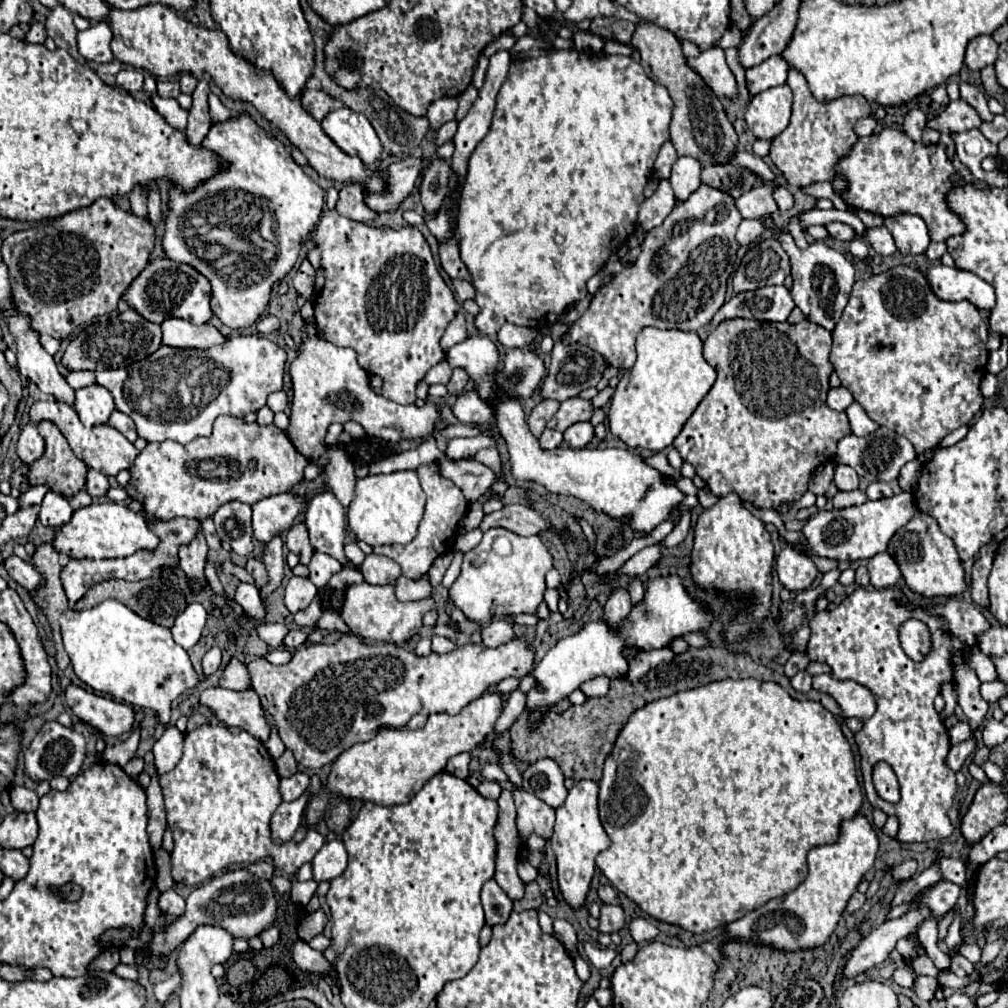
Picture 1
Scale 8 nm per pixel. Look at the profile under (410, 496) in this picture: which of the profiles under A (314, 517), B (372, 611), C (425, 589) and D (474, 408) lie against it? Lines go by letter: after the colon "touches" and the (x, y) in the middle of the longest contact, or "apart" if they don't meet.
A: touches (345, 519)
B: apart
C: apart
D: apart

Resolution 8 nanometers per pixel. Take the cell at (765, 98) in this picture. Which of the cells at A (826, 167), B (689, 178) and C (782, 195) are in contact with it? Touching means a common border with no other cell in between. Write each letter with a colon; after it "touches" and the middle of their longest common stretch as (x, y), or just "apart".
A: touches (791, 110)
B: apart
C: apart

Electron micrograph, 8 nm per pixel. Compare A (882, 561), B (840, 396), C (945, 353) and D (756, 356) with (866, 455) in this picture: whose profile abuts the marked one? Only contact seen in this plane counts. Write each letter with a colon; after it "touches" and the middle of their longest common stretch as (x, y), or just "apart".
A: apart
B: apart
C: touches (902, 436)
D: touches (837, 445)

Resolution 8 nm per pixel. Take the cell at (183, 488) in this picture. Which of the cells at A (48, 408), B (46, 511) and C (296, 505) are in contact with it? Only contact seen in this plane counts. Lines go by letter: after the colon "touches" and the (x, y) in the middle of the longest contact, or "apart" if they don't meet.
A: touches (134, 461)
B: apart
C: touches (270, 496)

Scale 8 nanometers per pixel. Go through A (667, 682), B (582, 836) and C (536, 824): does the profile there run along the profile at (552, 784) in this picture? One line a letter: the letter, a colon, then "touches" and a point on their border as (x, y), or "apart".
A: touches (551, 759)
B: touches (564, 801)
C: touches (538, 798)

